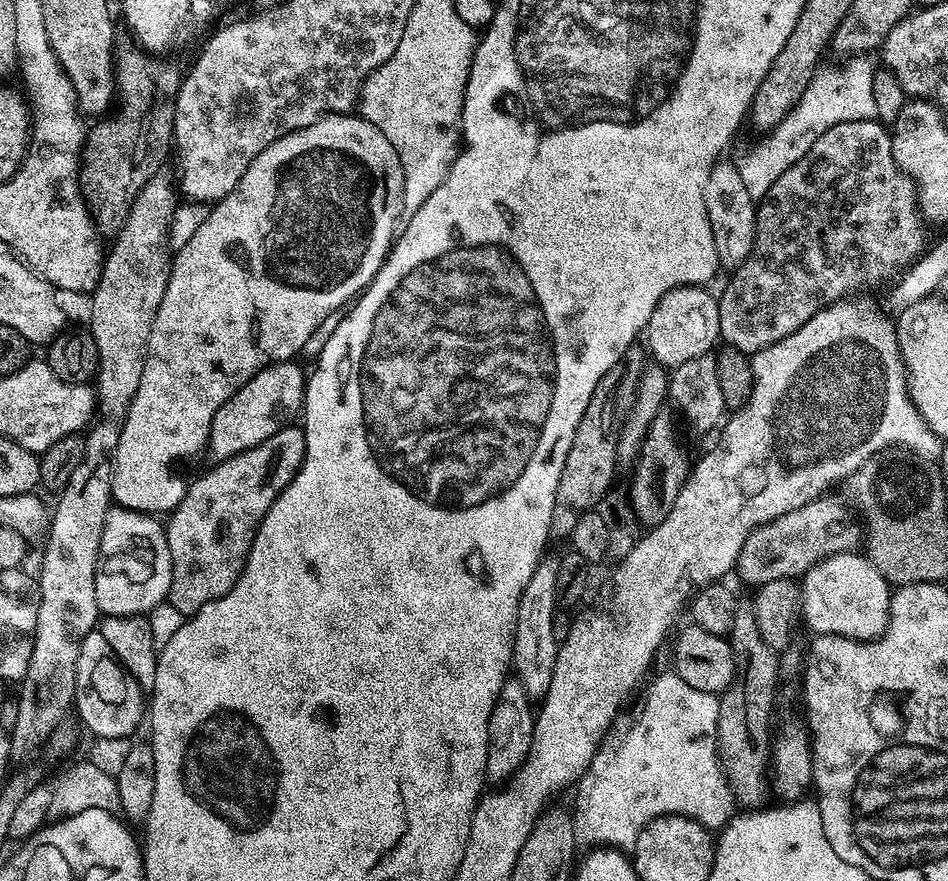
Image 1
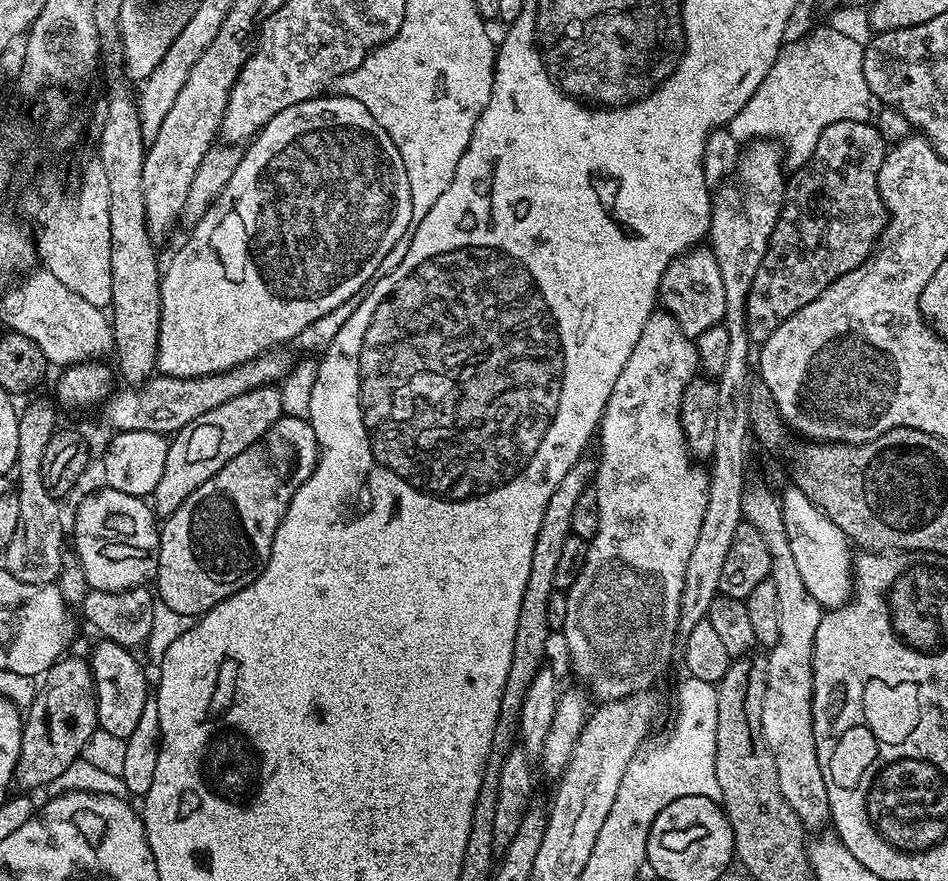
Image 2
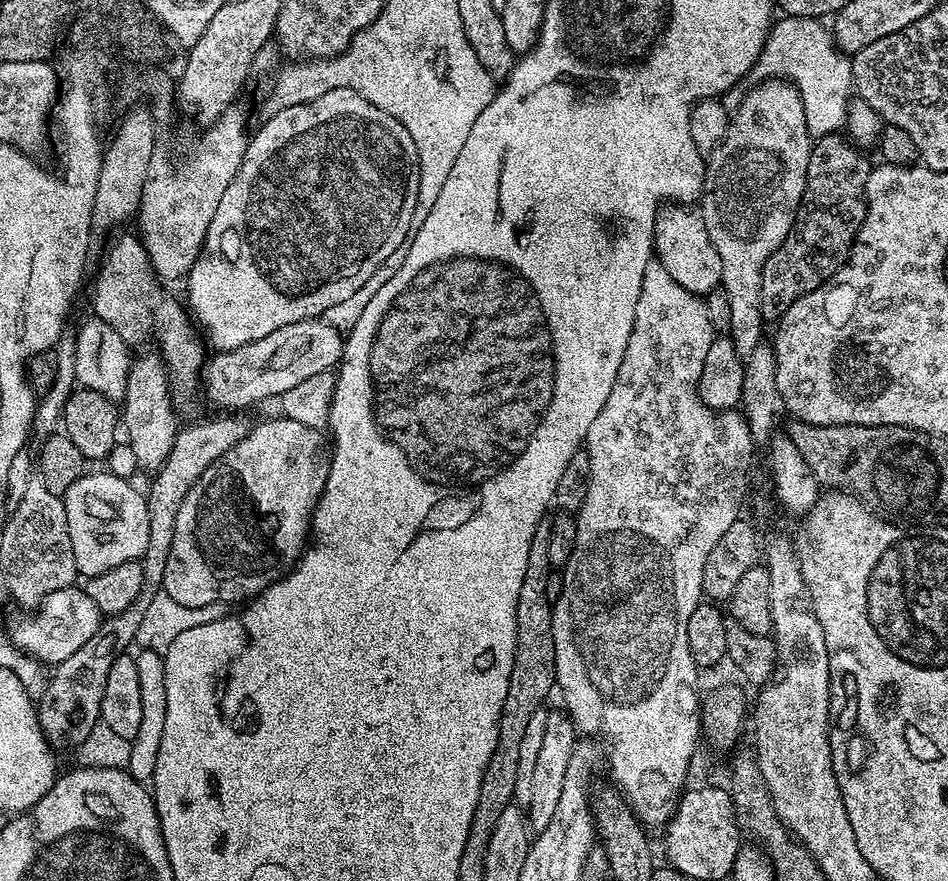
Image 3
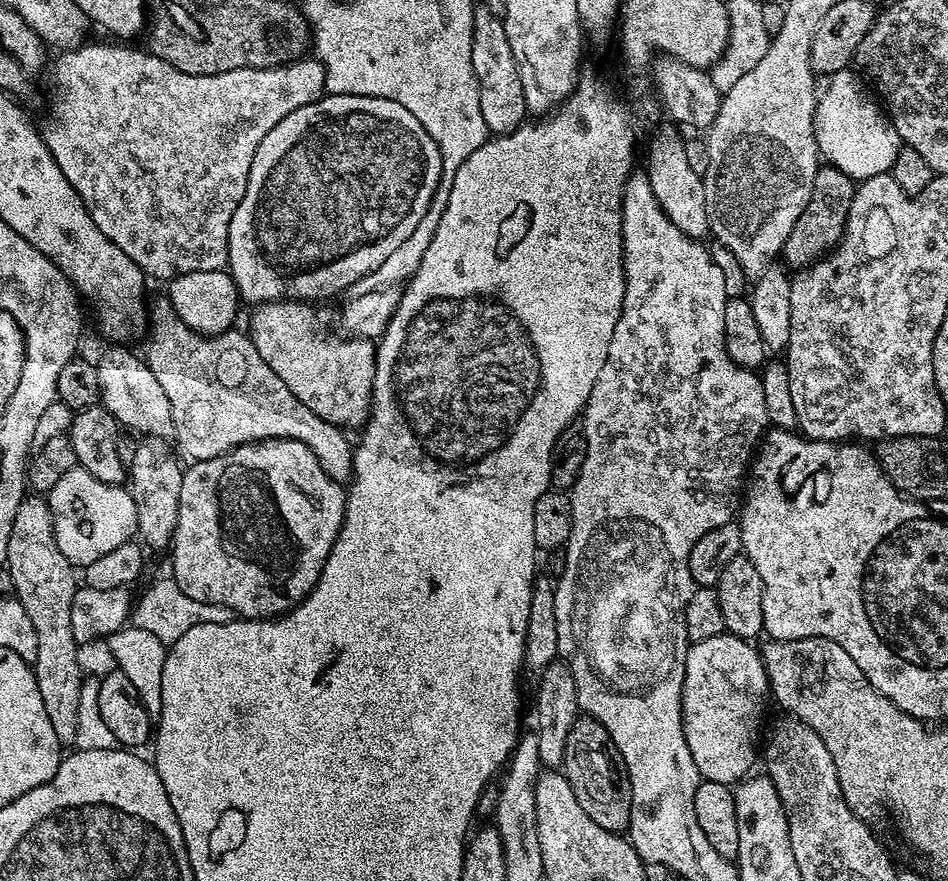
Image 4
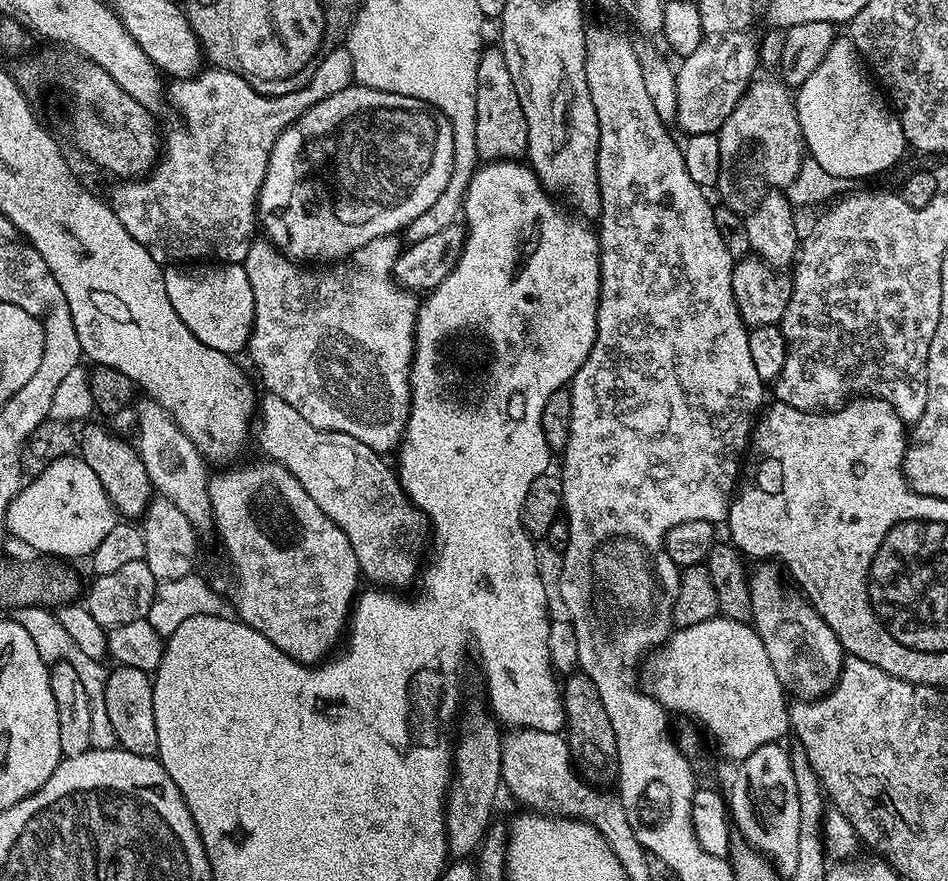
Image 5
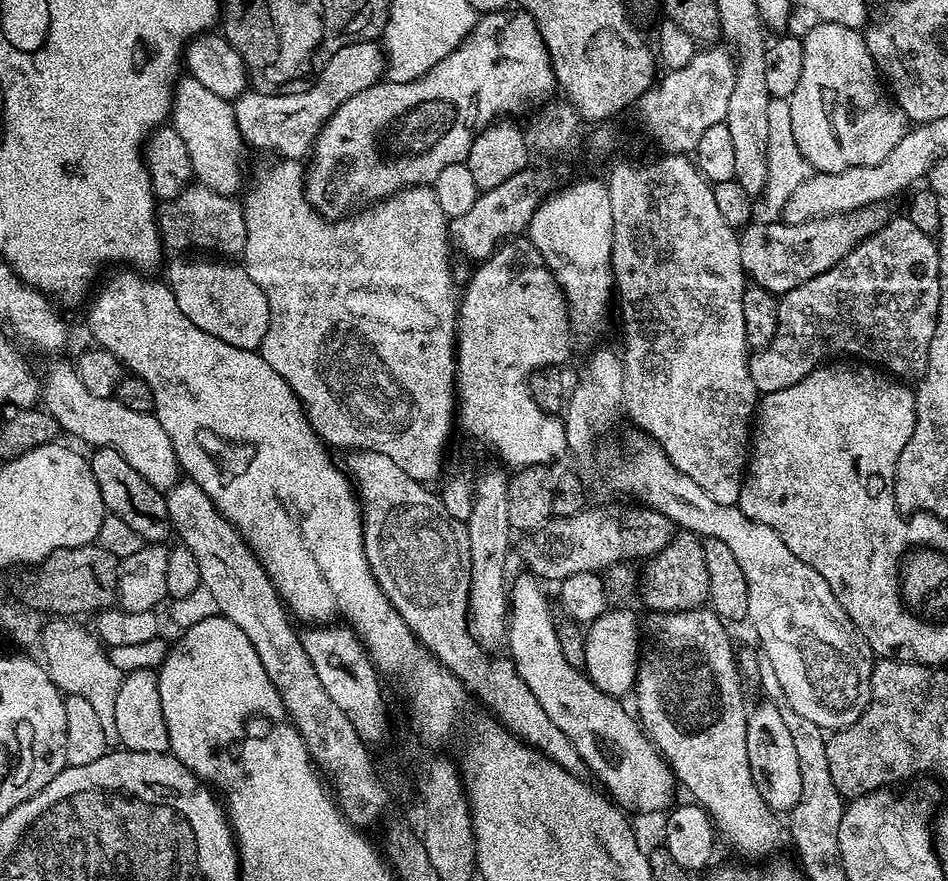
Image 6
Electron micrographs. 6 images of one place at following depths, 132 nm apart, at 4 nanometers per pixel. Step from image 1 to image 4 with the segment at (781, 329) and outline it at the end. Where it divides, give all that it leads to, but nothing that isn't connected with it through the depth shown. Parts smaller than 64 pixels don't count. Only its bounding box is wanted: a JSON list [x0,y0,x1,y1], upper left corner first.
[782,166,857,270]

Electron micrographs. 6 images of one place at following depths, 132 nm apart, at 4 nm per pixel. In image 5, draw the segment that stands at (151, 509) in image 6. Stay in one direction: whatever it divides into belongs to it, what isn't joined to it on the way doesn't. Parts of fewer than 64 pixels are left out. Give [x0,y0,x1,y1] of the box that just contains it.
[78,423,154,522]

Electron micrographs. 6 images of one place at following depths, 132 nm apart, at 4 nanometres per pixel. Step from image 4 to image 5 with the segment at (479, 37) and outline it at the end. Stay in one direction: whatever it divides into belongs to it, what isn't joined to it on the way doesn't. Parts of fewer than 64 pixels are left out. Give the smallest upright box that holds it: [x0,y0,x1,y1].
[476,46,528,161]

